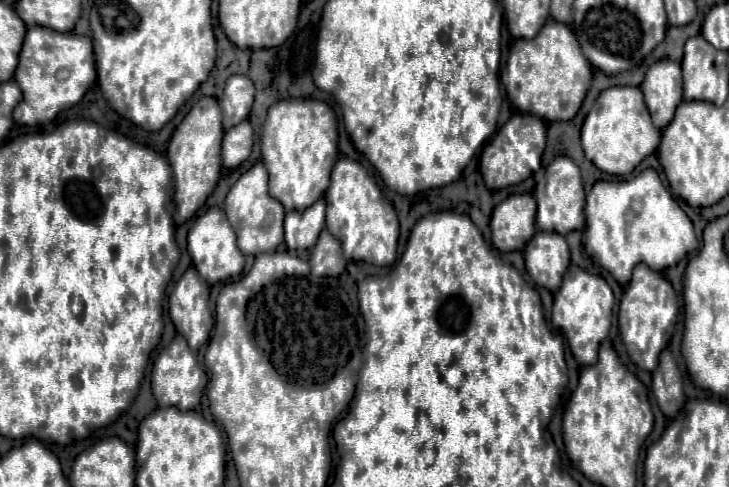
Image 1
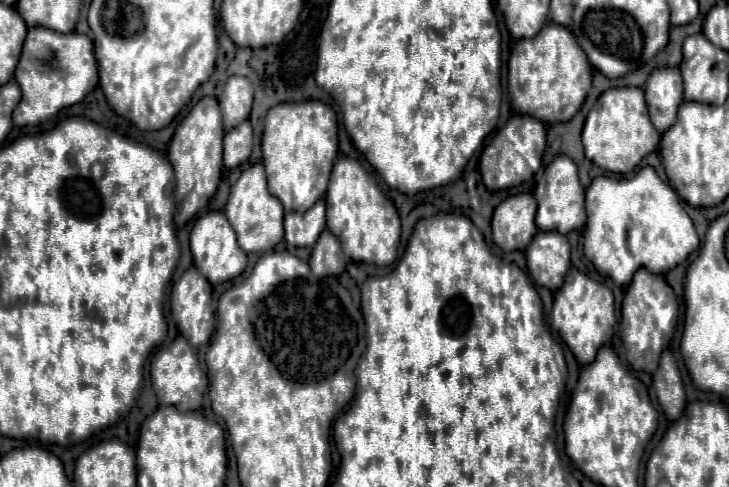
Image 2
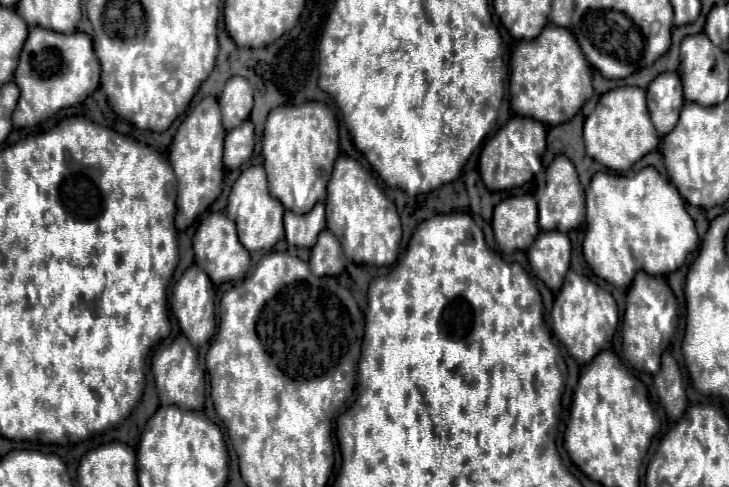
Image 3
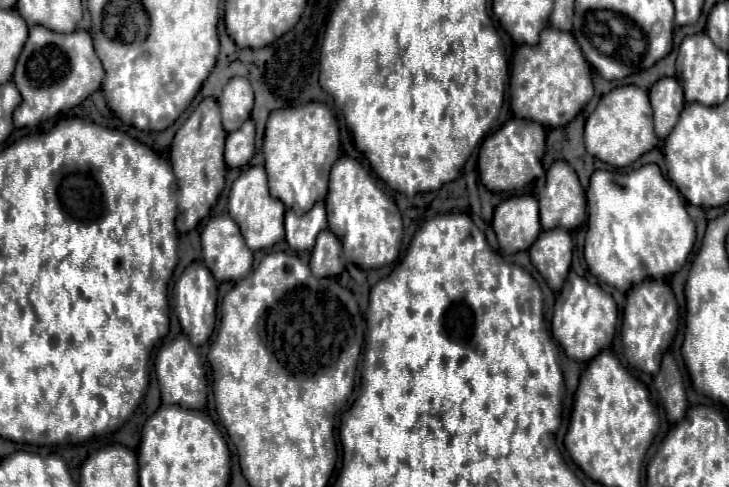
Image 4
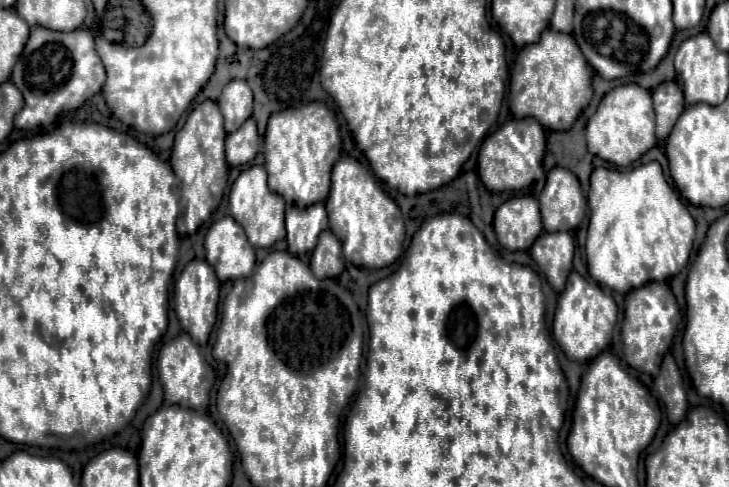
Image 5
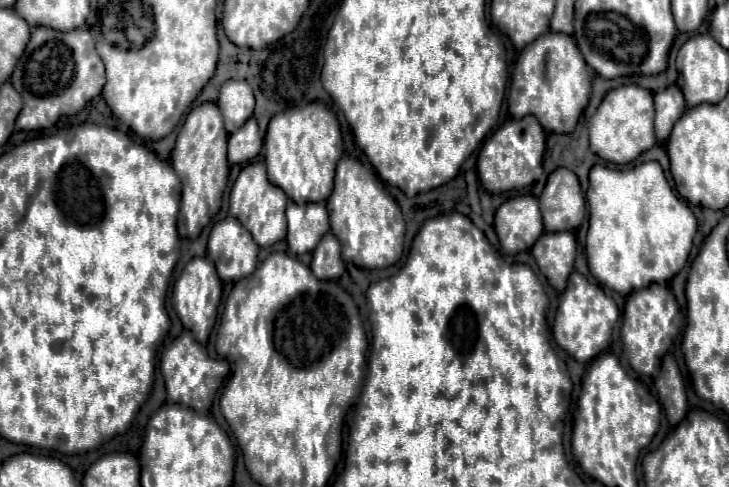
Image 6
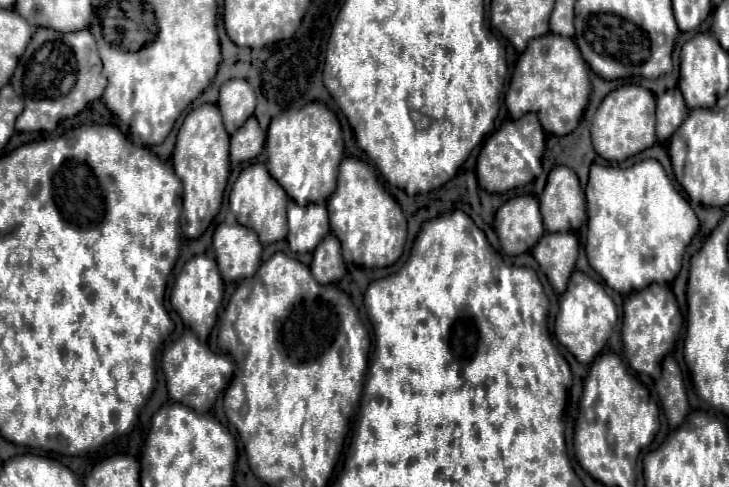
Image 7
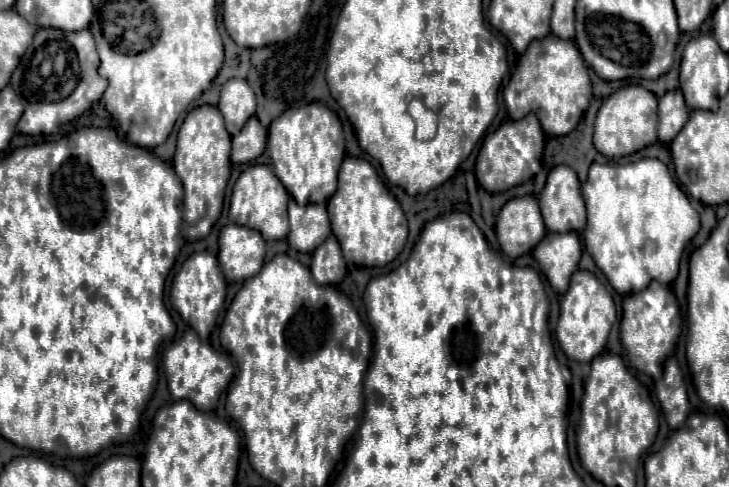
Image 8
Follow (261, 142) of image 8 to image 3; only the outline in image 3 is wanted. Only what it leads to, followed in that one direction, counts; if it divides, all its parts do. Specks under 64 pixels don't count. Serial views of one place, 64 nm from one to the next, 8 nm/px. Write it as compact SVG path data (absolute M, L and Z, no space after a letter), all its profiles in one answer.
M250 120L234 128L224 138L224 166L228 170L242 166L254 150L254 126Z

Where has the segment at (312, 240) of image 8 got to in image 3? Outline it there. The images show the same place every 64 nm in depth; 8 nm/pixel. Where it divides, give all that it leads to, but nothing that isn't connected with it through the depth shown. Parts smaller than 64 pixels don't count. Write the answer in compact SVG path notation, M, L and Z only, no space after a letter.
M318 202L306 214L284 214L284 228L286 228L286 242L296 248L312 248L316 244L316 236L326 228L324 204Z

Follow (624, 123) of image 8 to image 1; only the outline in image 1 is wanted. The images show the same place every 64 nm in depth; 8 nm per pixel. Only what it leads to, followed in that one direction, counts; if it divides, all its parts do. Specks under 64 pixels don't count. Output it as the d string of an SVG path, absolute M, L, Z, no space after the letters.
M612 86L600 92L582 126L582 148L586 158L602 172L614 176L630 174L660 144L660 130L654 128L640 88Z

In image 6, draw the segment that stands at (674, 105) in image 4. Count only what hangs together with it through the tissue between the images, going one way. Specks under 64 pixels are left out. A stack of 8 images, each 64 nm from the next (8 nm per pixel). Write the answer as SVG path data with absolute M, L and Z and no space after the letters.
M668 86L656 92L654 106L656 106L656 138L658 142L664 142L670 136L674 122L686 110L682 90L678 86Z

